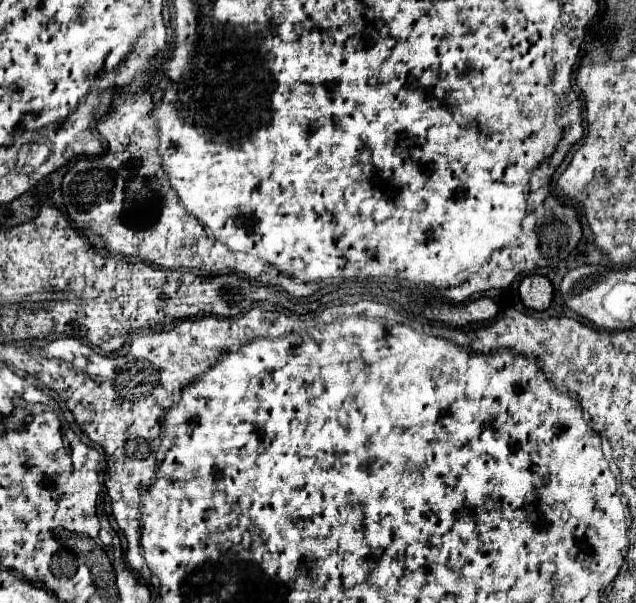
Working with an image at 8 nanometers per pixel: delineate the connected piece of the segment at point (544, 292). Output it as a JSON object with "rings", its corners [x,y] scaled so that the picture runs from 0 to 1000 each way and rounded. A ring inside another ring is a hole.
{"rings":[[[832,456],[816,473],[816,489],[825,509],[857,516],[869,499],[869,473],[854,456]]]}

